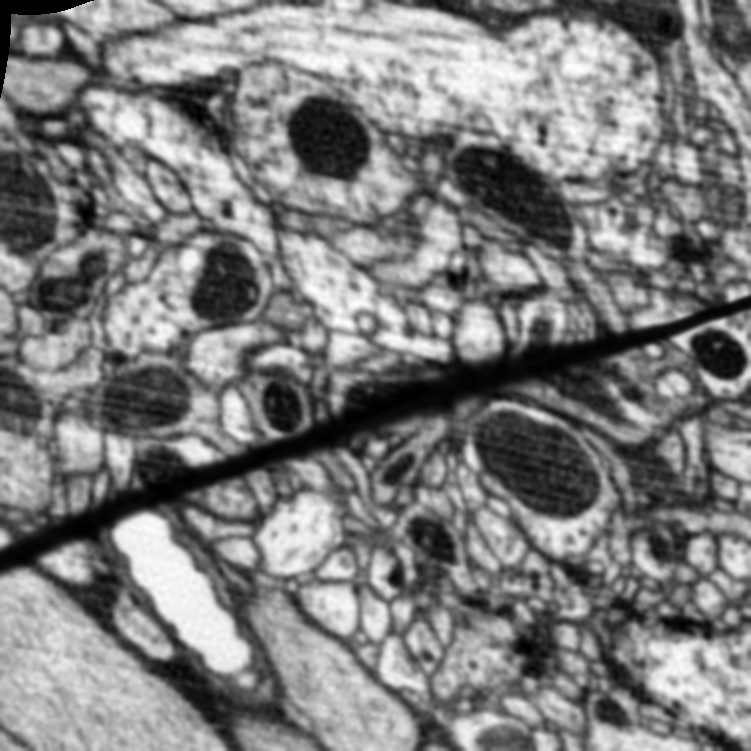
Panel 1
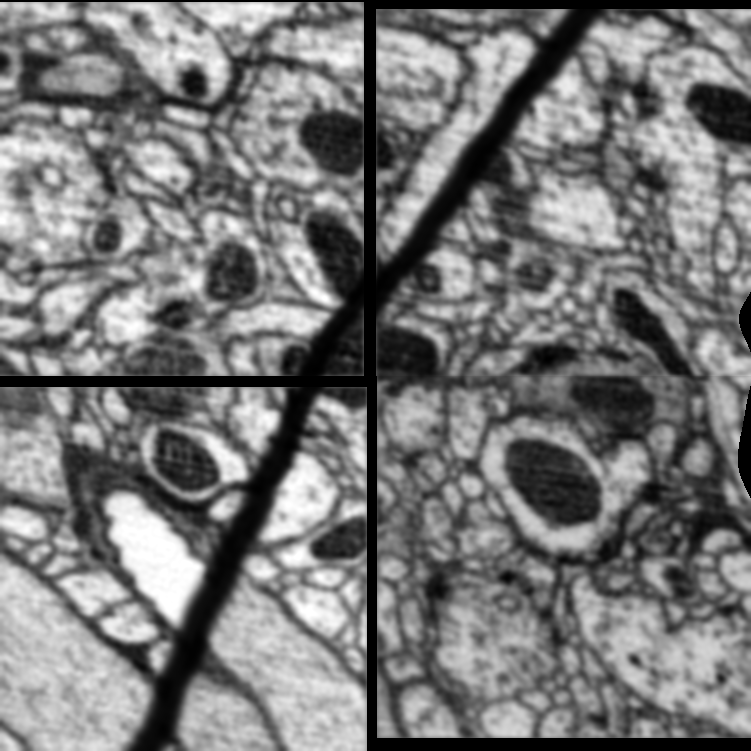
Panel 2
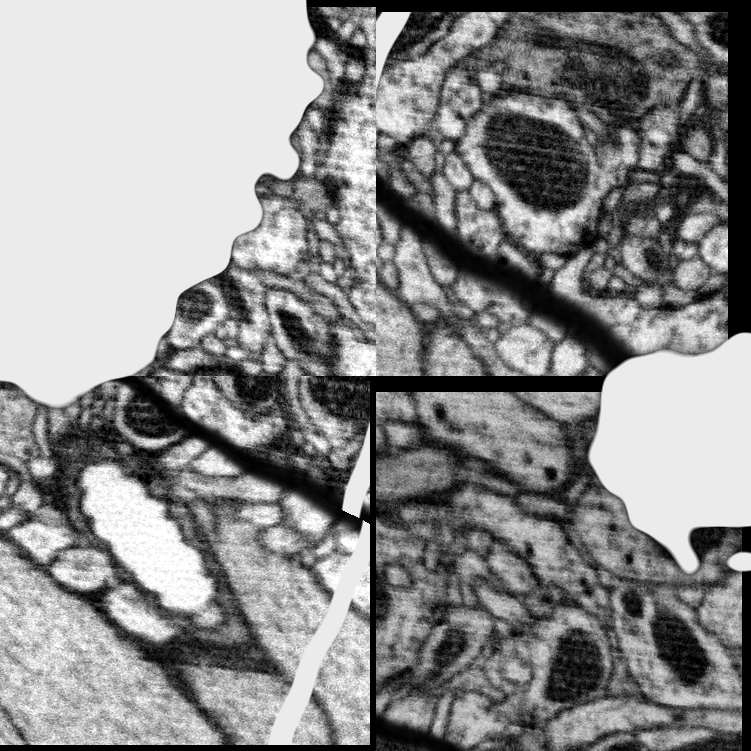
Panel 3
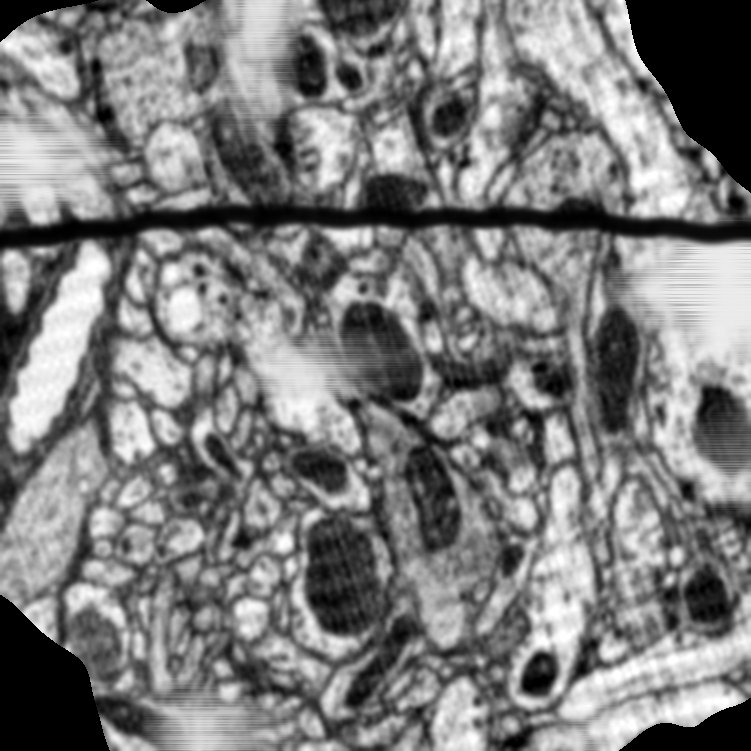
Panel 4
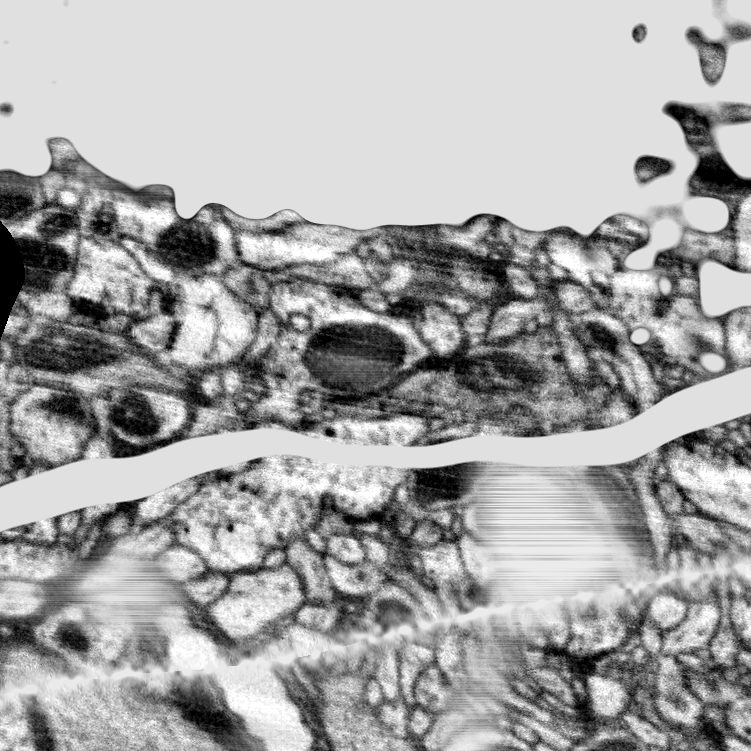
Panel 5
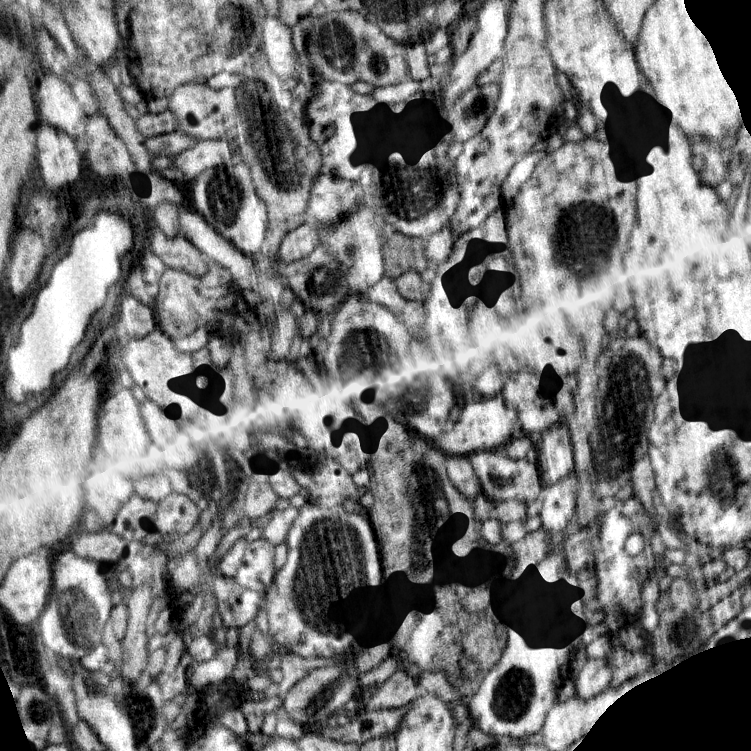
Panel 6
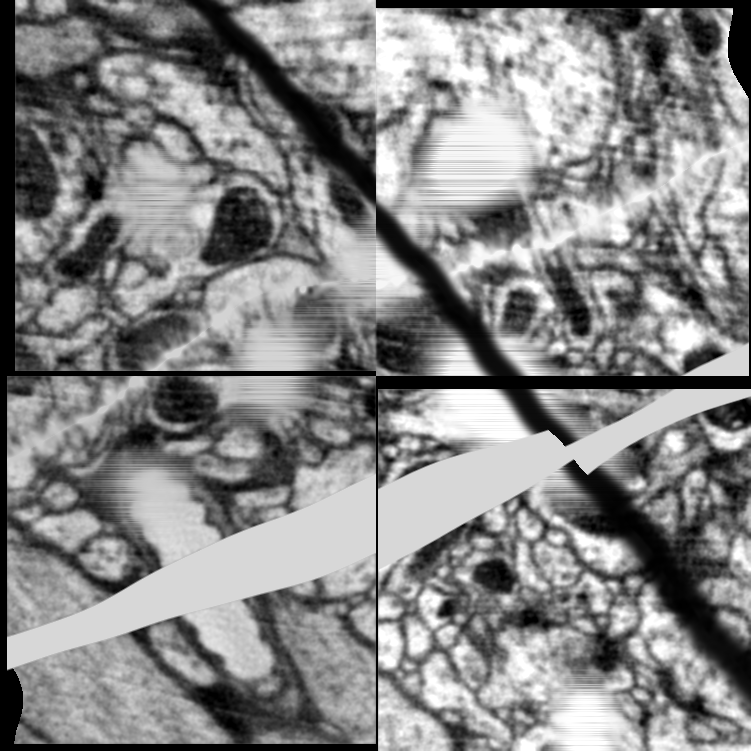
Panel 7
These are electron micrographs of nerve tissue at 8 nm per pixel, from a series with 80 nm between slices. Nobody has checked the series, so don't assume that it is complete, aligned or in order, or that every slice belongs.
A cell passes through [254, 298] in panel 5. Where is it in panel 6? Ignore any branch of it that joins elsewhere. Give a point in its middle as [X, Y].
[401, 254]

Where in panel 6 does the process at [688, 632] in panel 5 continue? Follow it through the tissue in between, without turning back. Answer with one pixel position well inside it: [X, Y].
[311, 750]

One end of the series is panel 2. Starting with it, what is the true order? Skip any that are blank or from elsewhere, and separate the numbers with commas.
2, 3, 7, 1, 6, 4, 5

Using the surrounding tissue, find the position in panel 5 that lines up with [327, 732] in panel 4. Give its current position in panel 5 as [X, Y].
[688, 599]

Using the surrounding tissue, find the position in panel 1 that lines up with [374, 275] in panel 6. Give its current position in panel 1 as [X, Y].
[291, 359]

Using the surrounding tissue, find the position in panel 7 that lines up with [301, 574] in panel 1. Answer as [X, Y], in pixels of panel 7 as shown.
[347, 599]

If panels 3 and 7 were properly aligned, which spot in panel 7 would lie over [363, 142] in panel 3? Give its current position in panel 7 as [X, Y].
[672, 130]

